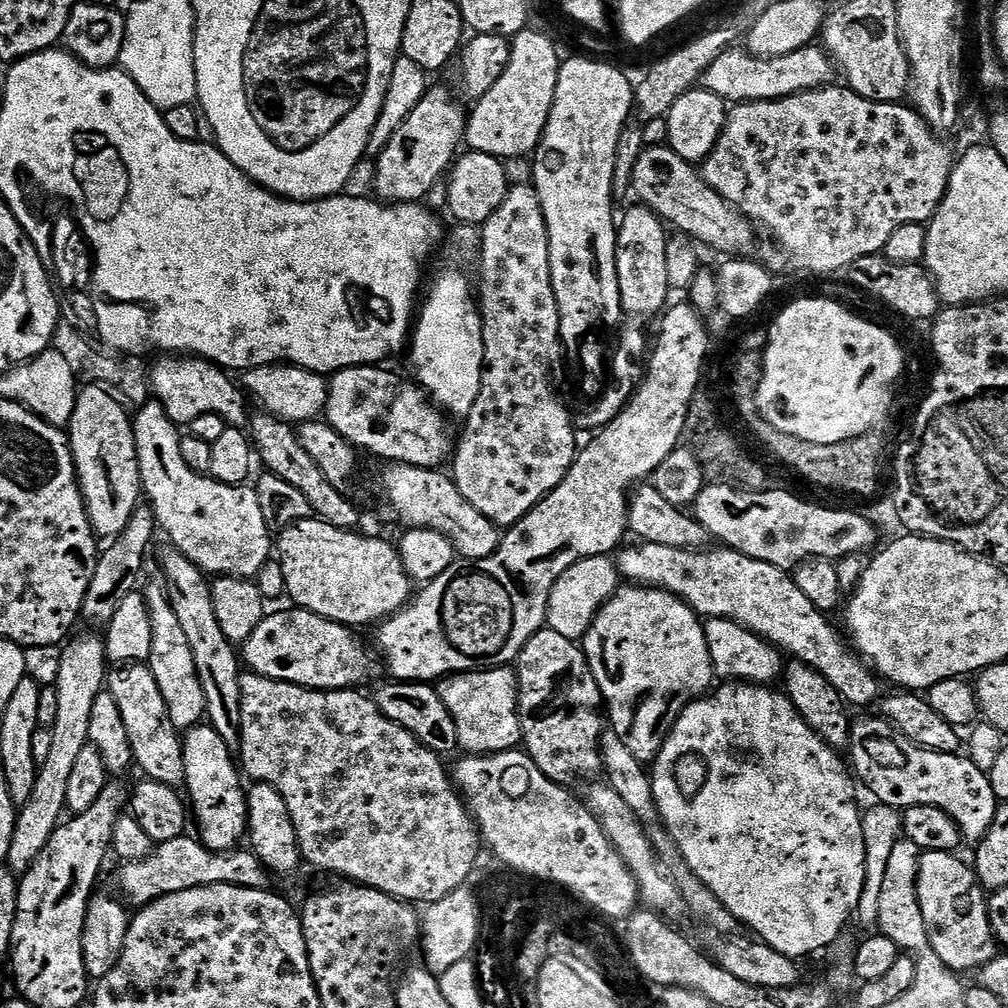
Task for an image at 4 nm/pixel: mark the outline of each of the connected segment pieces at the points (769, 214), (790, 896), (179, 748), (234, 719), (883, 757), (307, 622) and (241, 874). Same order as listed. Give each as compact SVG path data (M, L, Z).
M833 86L814 88L810 92L799 92L793 96L783 96L780 100L749 100L747 102L737 103L728 113L728 120L724 123L724 133L722 133L722 135L718 138L718 142L714 146L714 150L710 153L708 159L703 161L702 164L702 175L707 184L710 185L710 187L713 188L714 191L725 200L725 202L739 210L743 216L747 216L757 229L763 230L763 228L765 228L765 230L768 231L769 238L772 239L776 245L774 245L773 248L768 248L765 250L764 256L762 255L762 260L763 263L776 274L779 274L779 272L836 272L839 268L840 271L847 269L848 265L853 264L853 262L855 262L858 258L883 253L884 247L886 246L886 238L890 238L890 234L894 234L894 230L898 230L898 226L906 226L906 222L918 222L919 224L927 225L928 221L932 219L932 216L938 210L938 206L946 194L948 183L952 177L954 155L952 156L951 150L948 149L947 142L944 140L939 140L939 138L936 137L939 135L937 135L934 129L922 119L920 113L916 111L915 107L909 106L904 102L883 104L877 100L867 100L866 98L862 98L859 94L852 91L852 89L847 86L841 86L841 88L832 87Z
M724 682L721 685L720 689L717 687L684 707L651 765L652 789L659 819L674 848L688 863L687 869L714 893L722 907L731 913L733 921L740 923L741 920L756 935L753 937L778 950L778 954L793 958L812 956L823 948L831 949L840 934L848 928L848 919L851 916L853 919L866 882L866 842L862 838L862 808L856 805L857 781L845 757L843 760L840 757L843 755L805 722L783 691L775 692L775 687L747 682Z
M147 663L126 664L116 666L107 673L106 691L118 702L118 710L122 710L122 722L126 725L126 734L130 734L130 746L135 767L141 768L143 775L150 780L169 784L179 789L184 784L184 745L181 733L176 731L174 722L170 722L170 710L166 710L166 698L162 698L162 690L158 690L158 682L154 682L154 674Z
M168 550L165 554L164 561L160 564L160 572L164 575L164 593L168 596L170 606L174 606L174 614L178 614L178 623L182 625L186 642L194 654L194 666L198 666L202 694L206 694L207 723L211 724L214 730L218 730L218 734L222 734L222 742L226 742L228 748L239 749L242 722L242 660L238 655L237 645L230 643L226 634L222 634L222 626L218 626L209 577L197 564L190 562L190 558L175 550Z
M868 714L857 715L860 717L852 720L850 745L850 764L859 783L863 787L865 784L879 803L891 808L938 806L954 818L965 841L983 840L994 822L998 807L988 773L978 770L967 755L926 750L903 736L889 720L876 714L864 715Z
M292 606L289 609L289 612L276 612L273 616L272 613L265 615L264 620L258 622L258 630L254 630L242 646L243 663L251 671L259 676L317 690L352 690L375 678L377 657L374 652L372 657L371 650L352 633L355 631L349 625L327 620L305 608Z
M185 834L170 838L170 842L155 845L152 852L146 854L146 858L121 863L120 888L124 891L123 899L129 905L143 906L166 894L178 894L178 890L194 890L198 886L229 884L254 890L268 890L273 887L273 872L251 850L240 852L239 847L234 847L228 852L215 852L207 848L203 840L192 836Z

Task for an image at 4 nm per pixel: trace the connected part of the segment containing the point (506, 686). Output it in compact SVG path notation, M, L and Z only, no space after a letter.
M497 666L495 668L481 668L479 672L457 672L453 675L443 677L439 681L438 691L442 702L446 706L446 710L450 710L450 718L454 718L454 726L458 730L458 745L465 753L473 756L492 756L495 752L513 751L521 743L522 725L520 722L520 707L518 706L518 698L520 697L520 687L516 681L516 670L512 666Z

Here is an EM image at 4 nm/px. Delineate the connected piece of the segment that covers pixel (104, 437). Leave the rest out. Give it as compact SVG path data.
M94 382L86 387L83 385L77 393L74 414L66 429L80 493L84 495L92 530L100 538L114 538L126 530L126 522L130 522L132 511L142 500L132 416L113 396L103 385Z

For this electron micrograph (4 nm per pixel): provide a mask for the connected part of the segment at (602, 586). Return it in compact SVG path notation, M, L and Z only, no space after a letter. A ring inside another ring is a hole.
M611 555L587 556L574 562L574 566L570 566L570 570L566 570L566 574L562 574L558 582L554 582L554 590L550 594L548 603L547 627L562 634L562 638L583 641L592 619L621 584L621 572L617 568L617 561Z

